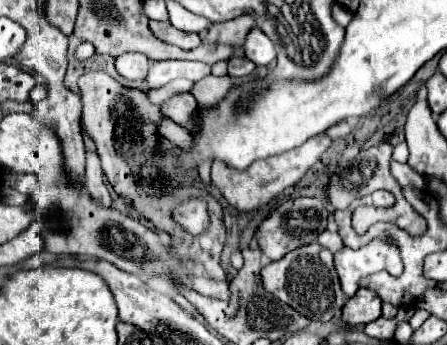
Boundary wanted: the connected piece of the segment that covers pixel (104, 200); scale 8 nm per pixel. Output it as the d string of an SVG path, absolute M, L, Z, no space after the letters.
M86 152L86 190L90 192L90 196L94 196L94 200L98 200L98 204L110 206L112 198L104 182L104 172L96 152Z

